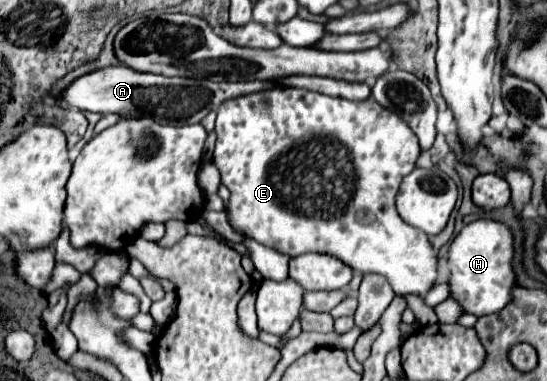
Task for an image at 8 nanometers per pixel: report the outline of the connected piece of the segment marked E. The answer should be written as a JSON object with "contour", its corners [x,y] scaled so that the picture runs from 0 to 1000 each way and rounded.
{"contour":[[[492,234],[492,239],[473,239],[459,249],[441,249],[430,260],[415,260],[400,276],[397,286],[397,318],[393,318],[393,349],[397,349],[397,386],[389,407],[389,428],[397,433],[404,454],[408,486],[422,501],[419,522],[419,585],[426,591],[430,606],[444,606],[466,633],[473,633],[484,648],[495,648],[525,675],[547,675],[554,664],[594,664],[594,669],[612,669],[616,680],[627,680],[627,690],[638,690],[645,711],[656,717],[693,717],[704,722],[711,748],[726,774],[740,769],[759,769],[759,774],[777,774],[792,738],[799,732],[799,664],[784,643],[781,617],[773,606],[744,591],[729,559],[722,554],[722,512],[729,496],[729,480],[740,459],[748,459],[759,438],[759,423],[766,412],[766,375],[755,344],[744,333],[737,312],[729,312],[715,286],[697,281],[686,270],[682,255],[667,265],[634,265],[634,260],[616,260],[616,255],[598,255],[587,244],[558,239],[558,234]]]}

